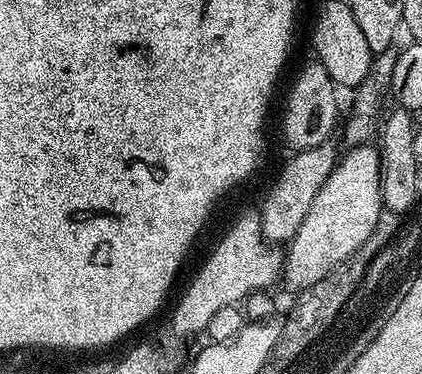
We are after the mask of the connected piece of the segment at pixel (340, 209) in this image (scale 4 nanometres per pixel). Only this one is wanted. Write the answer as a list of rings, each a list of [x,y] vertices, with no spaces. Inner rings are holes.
[[[364,145],[352,148],[346,153],[348,155],[344,159],[342,156],[336,162],[333,173],[329,173],[325,185],[321,185],[317,197],[313,197],[313,205],[309,205],[309,213],[305,213],[305,221],[301,221],[301,229],[297,229],[297,233],[286,248],[281,279],[284,284],[287,282],[295,293],[310,292],[318,288],[328,277],[334,276],[337,265],[344,263],[369,238],[369,233],[373,233],[377,217],[384,210],[380,148],[375,145]]]

